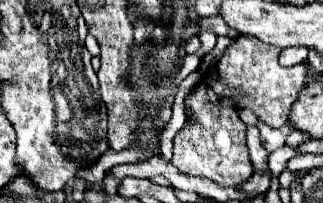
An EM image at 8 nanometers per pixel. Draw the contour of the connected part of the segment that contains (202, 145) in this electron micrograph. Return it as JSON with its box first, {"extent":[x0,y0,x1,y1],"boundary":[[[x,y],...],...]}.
{"extent":[172,35,306,187],"boundary":[[[240,35],[224,51],[216,75],[200,79],[186,99],[190,121],[174,137],[172,163],[180,173],[208,177],[224,187],[240,187],[252,177],[254,167],[246,147],[246,125],[240,121],[238,111],[248,107],[266,125],[282,127],[288,123],[292,103],[306,81],[306,65],[282,67],[278,63],[280,51],[280,47],[266,45],[252,35]]]}

